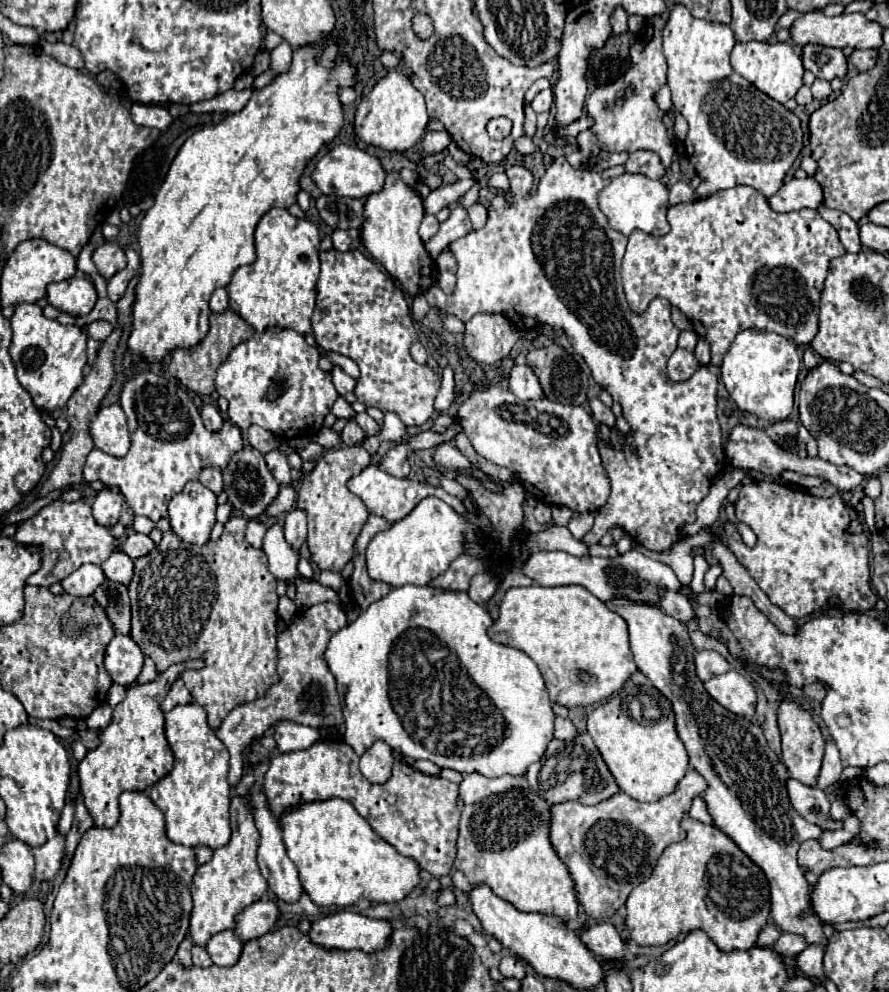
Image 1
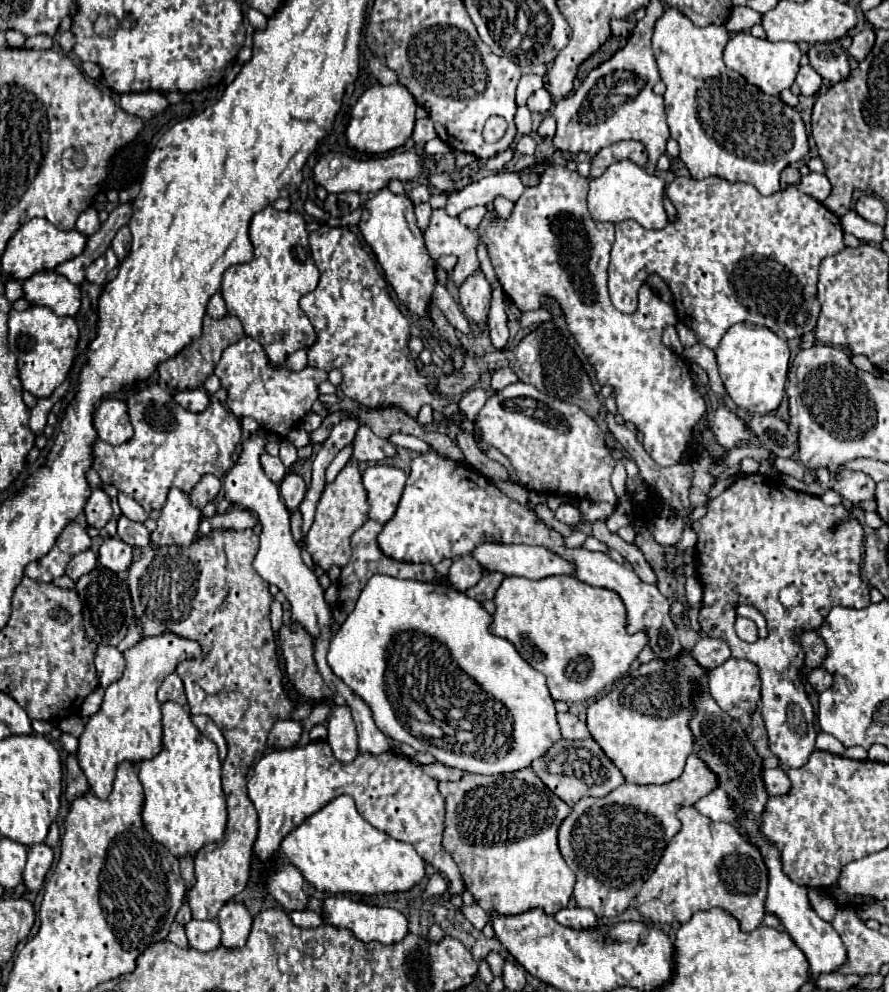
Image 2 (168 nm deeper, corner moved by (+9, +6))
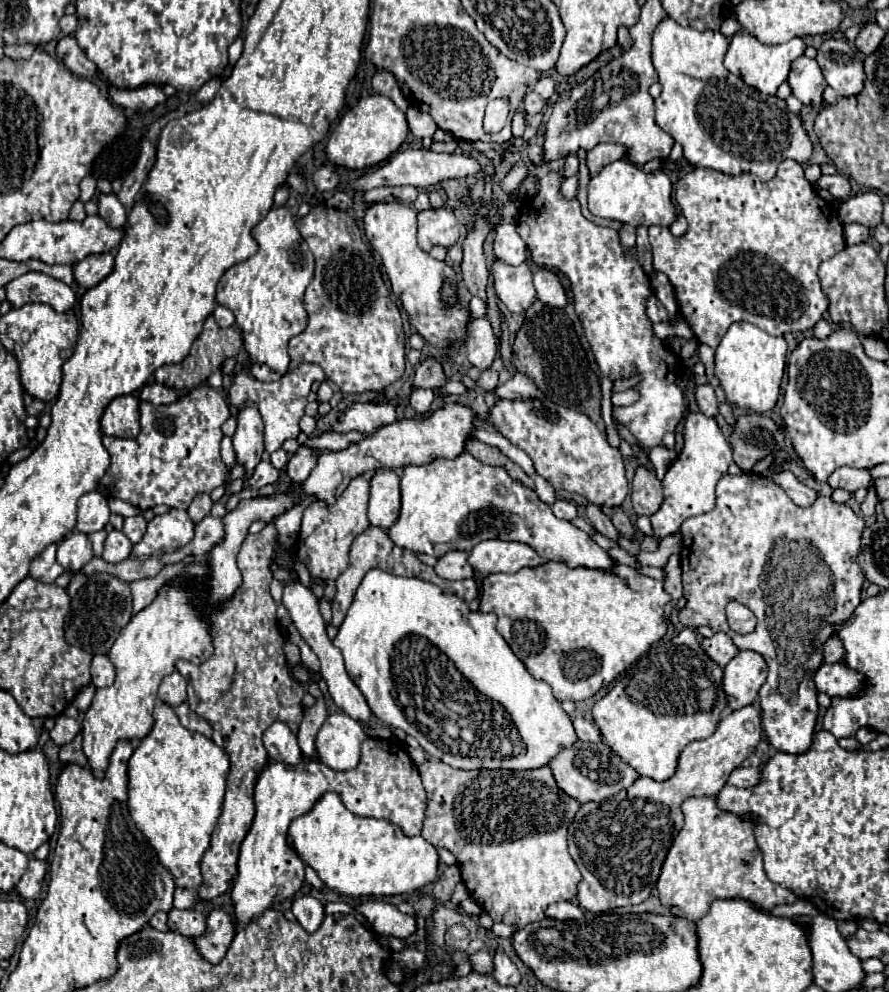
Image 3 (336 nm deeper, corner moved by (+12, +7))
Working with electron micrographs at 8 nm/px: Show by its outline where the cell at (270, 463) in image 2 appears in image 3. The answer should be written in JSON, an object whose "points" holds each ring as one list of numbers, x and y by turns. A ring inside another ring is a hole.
{"points":[[261,461,257,467,255,467,255,473,253,477,249,479,249,487,251,489,259,489,259,487,265,487,265,485,271,485,279,479,279,471,267,463,267,461]]}

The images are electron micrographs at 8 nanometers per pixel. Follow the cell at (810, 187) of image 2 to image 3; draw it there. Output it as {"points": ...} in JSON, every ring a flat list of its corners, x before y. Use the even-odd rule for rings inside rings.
{"points":[[821,175,817,181,815,181,815,189,821,191,821,189,827,189,831,191,831,195,835,199,841,199,845,201,849,195,851,195,851,185,849,185,849,179,845,175]]}

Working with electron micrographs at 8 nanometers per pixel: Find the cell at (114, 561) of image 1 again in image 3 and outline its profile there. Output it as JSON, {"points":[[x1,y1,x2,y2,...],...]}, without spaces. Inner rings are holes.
{"points":[[111,531,105,539,105,549,103,549,103,559,107,563,119,563,123,559,127,559,131,555,131,549,133,549,133,543,121,533,121,531]]}

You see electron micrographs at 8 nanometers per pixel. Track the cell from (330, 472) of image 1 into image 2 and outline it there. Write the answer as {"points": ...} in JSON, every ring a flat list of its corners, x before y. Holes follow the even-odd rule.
{"points":[[354,460,344,466,332,484,326,484,320,502,316,506,314,524,306,536,306,550,314,558,314,562,328,570,330,566,344,566,350,560,350,538,352,534,368,520,368,496,362,488,362,476,358,464]]}

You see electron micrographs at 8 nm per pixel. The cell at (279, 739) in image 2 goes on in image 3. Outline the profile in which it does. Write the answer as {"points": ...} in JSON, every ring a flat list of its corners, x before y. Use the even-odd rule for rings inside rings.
{"points":[[275,721,265,731,263,745,269,753,269,759,283,759,283,763,299,763,299,759,301,759,297,735,281,721]]}

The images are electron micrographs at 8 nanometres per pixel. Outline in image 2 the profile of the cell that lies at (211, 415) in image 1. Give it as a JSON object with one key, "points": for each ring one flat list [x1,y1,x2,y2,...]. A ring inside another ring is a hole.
{"points":[[202,388,176,392,176,394,174,394,174,400,176,400,182,408,186,408,186,410,190,410,190,412,202,412,202,410,208,406,208,402,210,402,208,392,202,390]]}

